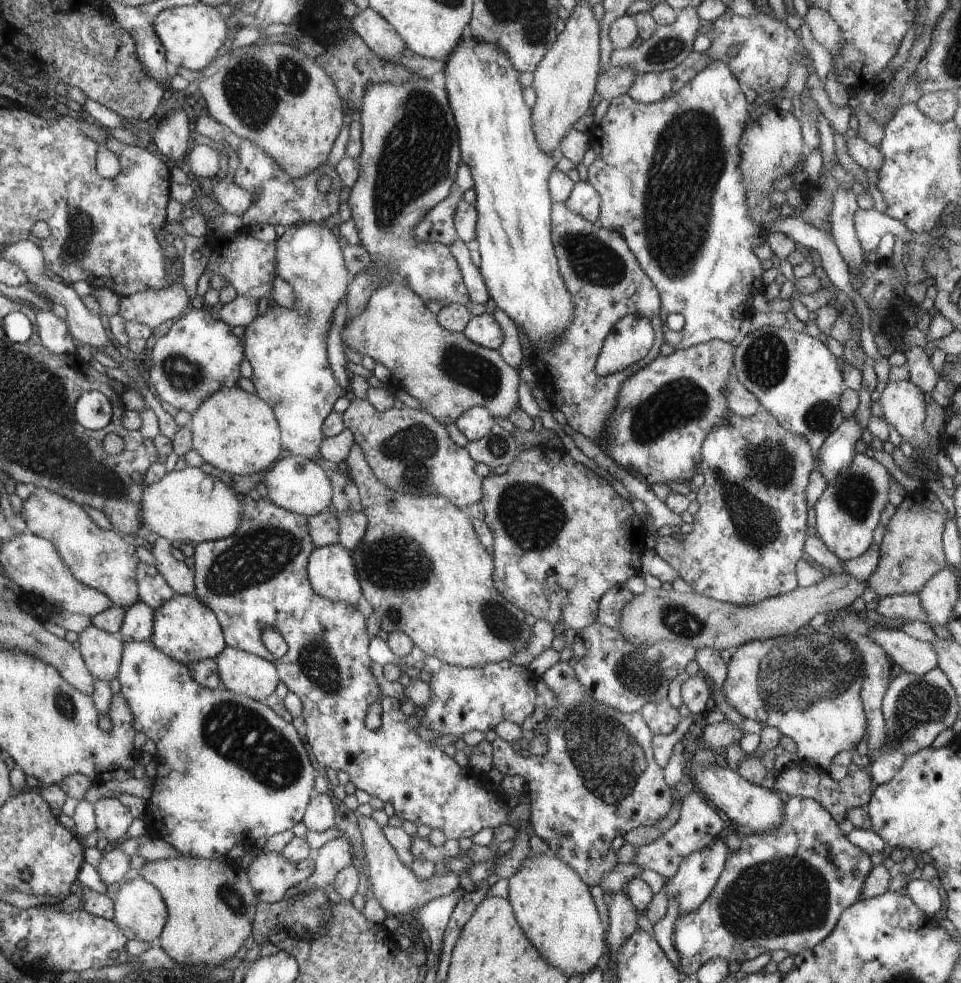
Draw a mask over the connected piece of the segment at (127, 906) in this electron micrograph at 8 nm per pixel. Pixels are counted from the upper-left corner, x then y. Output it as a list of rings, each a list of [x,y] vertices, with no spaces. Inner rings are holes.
[[[127,878],[126,882],[115,892],[115,913],[113,921],[118,924],[129,939],[138,939],[144,942],[154,943],[163,933],[168,922],[167,903],[163,895],[156,890],[152,883],[146,882],[143,878]]]

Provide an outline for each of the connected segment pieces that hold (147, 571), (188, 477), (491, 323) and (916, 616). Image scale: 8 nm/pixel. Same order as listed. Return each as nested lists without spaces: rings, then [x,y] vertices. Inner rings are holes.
[[[139,564],[139,600],[151,606],[154,610],[160,608],[175,595],[160,571],[148,564]]]
[[[186,467],[166,473],[162,480],[144,487],[140,520],[146,533],[154,532],[170,542],[198,544],[234,536],[244,520],[240,495],[220,477],[209,475],[200,467]]]
[[[482,313],[473,316],[464,328],[462,334],[487,349],[498,350],[503,341],[503,333],[494,319],[493,313]]]
[[[901,594],[878,598],[872,605],[884,619],[904,618],[904,620],[919,620],[930,625],[930,618],[922,608],[922,602],[916,595]]]

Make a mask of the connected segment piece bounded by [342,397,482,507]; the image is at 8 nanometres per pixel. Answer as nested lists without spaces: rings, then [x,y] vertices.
[[[367,399],[351,400],[349,408],[342,413],[342,420],[345,428],[350,430],[354,436],[354,442],[360,444],[364,449],[364,458],[367,458],[368,466],[374,471],[376,478],[379,478],[390,488],[396,489],[400,494],[410,496],[438,496],[442,494],[457,507],[474,505],[482,498],[482,480],[474,472],[473,458],[470,452],[454,444],[446,427],[438,424],[438,421],[424,410],[404,408],[390,408],[384,412],[378,412]]]

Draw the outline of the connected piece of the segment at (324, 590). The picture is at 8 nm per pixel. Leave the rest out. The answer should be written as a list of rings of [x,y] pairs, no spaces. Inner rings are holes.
[[[340,543],[316,547],[307,564],[307,576],[316,594],[334,602],[358,604],[362,580],[356,576],[352,551]]]

